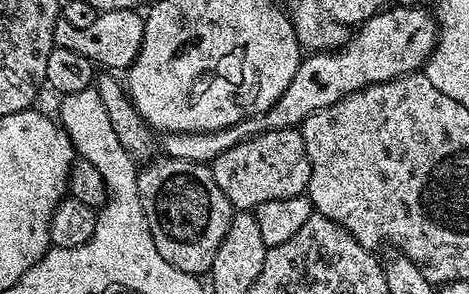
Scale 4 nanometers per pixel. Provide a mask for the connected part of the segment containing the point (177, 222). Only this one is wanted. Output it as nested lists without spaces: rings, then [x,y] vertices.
[[[162,157],[138,173],[137,191],[159,256],[179,272],[208,275],[235,213],[219,184],[215,184],[212,169],[204,162]]]

